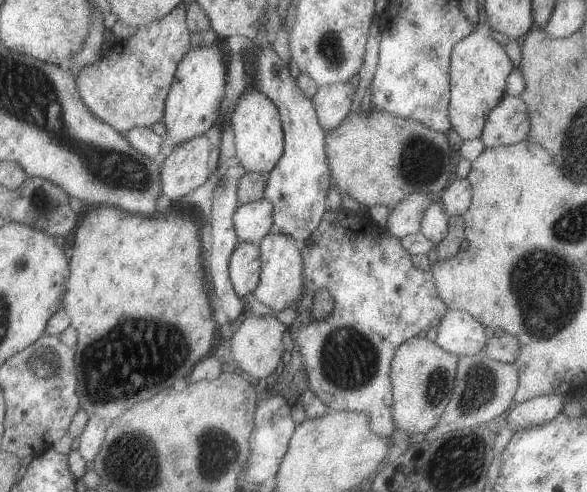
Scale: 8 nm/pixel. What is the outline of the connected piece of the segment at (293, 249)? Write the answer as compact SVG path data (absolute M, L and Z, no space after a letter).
M273 229L272 232L261 239L259 252L261 257L259 284L250 298L254 299L254 302L270 307L276 313L289 305L298 304L303 292L303 259L300 243Z

